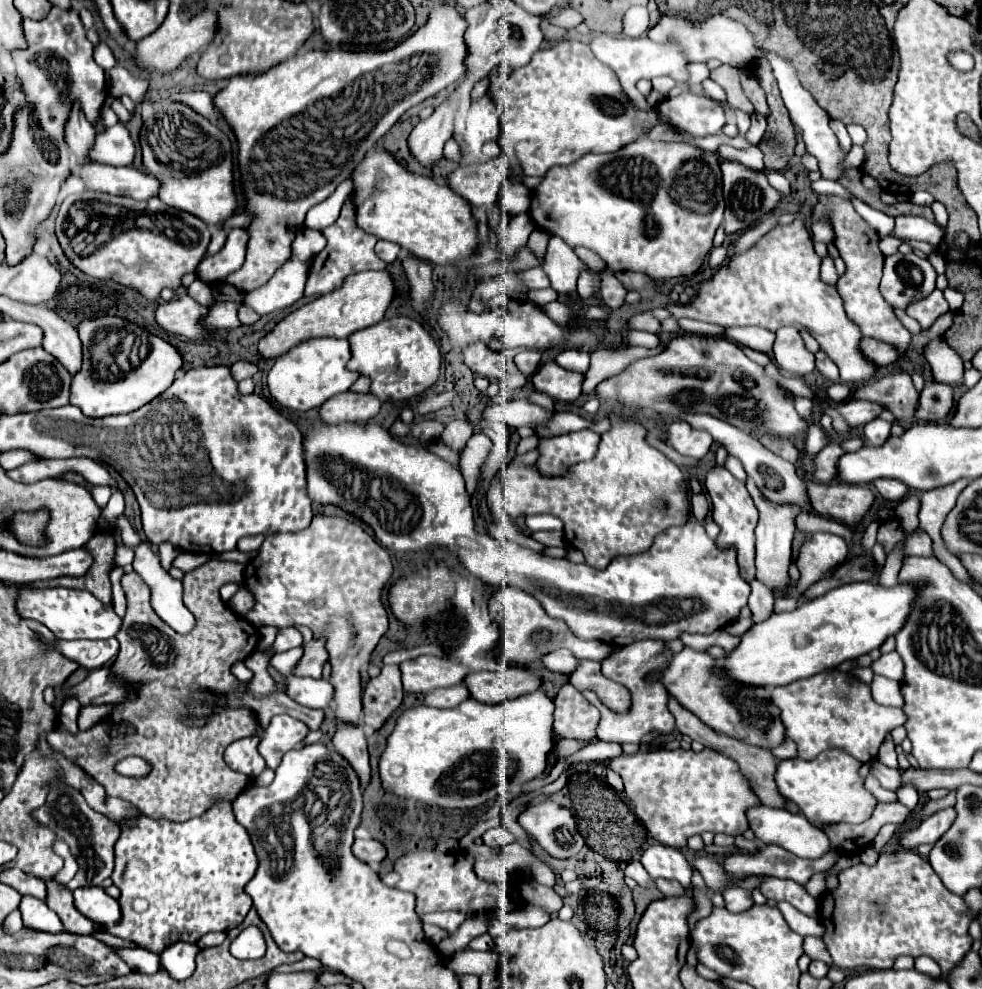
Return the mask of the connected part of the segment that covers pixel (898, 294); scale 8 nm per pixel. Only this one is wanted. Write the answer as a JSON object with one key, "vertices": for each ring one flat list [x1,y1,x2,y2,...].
{"vertices":[[895,253,885,257,881,295,889,305,905,309,905,303,929,295,935,289,935,279,937,273,927,259,915,253]]}

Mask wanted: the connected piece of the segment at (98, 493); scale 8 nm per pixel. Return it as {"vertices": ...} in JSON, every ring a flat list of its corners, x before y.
{"vertices":[[96,485,91,490,92,497,101,511,107,506,107,503,112,495,112,490,109,486]]}

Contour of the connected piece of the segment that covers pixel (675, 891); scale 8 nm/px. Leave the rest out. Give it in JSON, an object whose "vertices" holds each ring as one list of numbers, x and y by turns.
{"vertices":[[657,879,655,883,657,883,657,889,659,889,659,891,661,891,665,897,675,897,675,895,681,895,681,891,683,891,681,883,677,883,677,881]]}

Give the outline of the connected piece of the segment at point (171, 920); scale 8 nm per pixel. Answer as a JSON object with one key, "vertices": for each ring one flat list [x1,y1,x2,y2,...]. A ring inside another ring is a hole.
{"vertices":[[215,799,201,817,189,819,187,823,153,819,141,813,133,819,119,821,119,827,121,835,115,843,115,869,111,879,121,891,121,897,117,899,121,907,121,919,117,923,101,925,103,931,161,955,167,947,179,941,197,943,205,933,227,933,245,919,253,903,245,895,243,887,255,875,257,857,245,827,241,827,231,813,231,801]]}

